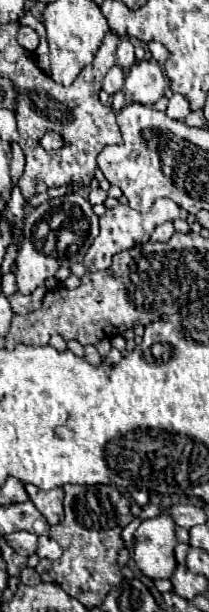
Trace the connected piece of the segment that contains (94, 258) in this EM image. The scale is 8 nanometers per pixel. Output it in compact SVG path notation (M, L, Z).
M158 199L156 201L156 207L152 207L150 213L142 215L134 209L130 209L128 205L122 205L118 203L114 209L108 209L102 217L100 217L100 235L94 239L92 247L88 249L88 253L84 255L84 267L88 271L104 271L110 267L112 263L112 257L114 253L120 253L124 249L132 249L134 245L140 245L140 243L146 243L154 231L154 227L158 223L164 223L164 221L176 221L182 217L182 207L178 207L174 201L170 199Z

